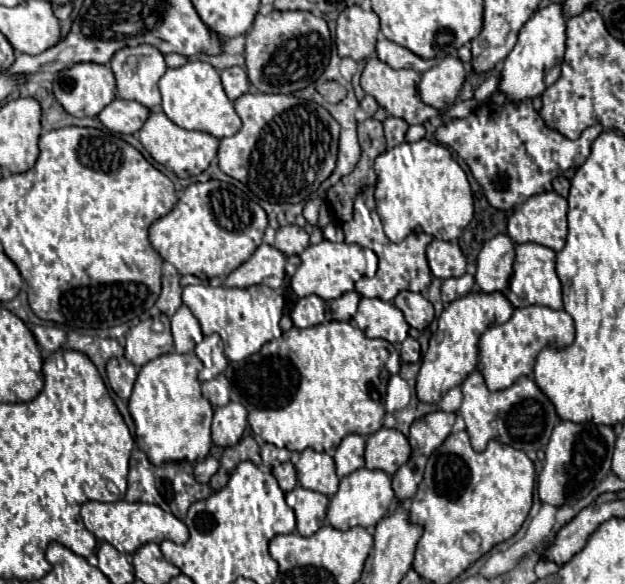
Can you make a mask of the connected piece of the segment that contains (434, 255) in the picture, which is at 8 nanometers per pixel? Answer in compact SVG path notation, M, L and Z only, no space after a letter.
M433 239L427 247L427 259L431 273L437 279L449 279L449 277L461 277L465 275L465 255L457 243L439 241Z

